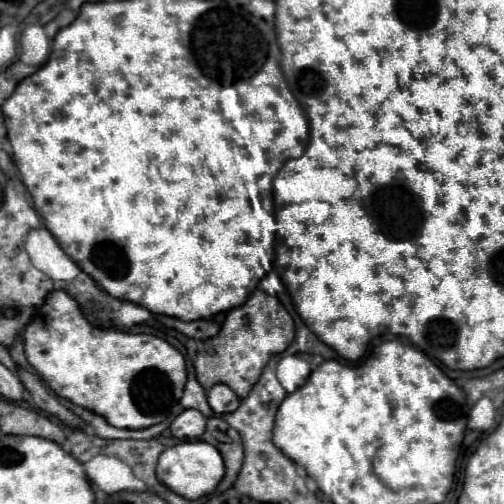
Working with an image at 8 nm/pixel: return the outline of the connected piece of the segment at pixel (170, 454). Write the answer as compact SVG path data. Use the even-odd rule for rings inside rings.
M184 441L160 453L156 465L156 477L176 495L182 495L186 499L200 499L212 493L220 483L220 479L224 477L222 455L218 455L218 451L214 451L214 447L210 447L210 443L206 441Z

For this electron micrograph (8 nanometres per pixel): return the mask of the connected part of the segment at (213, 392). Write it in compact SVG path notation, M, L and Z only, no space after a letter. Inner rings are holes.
M220 383L220 385L214 385L212 389L208 389L208 403L214 409L214 413L222 415L222 413L236 411L240 405L240 399L230 387Z

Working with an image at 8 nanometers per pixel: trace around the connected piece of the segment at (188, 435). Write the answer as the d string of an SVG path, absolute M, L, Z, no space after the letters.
M184 409L170 425L176 439L198 439L204 433L206 417L196 409Z

